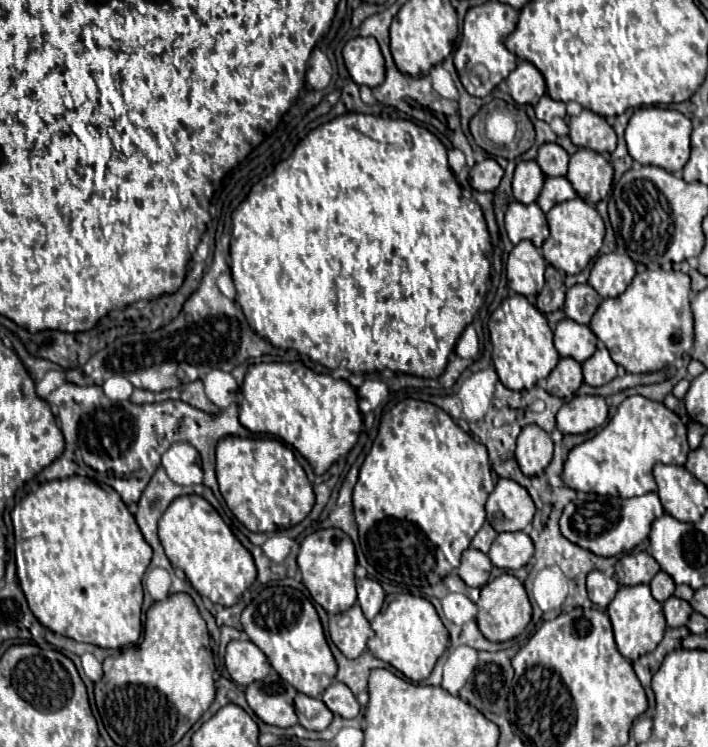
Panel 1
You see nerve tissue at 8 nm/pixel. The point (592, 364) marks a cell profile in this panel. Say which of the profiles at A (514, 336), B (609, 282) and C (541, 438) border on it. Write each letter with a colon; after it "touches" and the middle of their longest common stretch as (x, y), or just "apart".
A: apart
B: apart
C: apart

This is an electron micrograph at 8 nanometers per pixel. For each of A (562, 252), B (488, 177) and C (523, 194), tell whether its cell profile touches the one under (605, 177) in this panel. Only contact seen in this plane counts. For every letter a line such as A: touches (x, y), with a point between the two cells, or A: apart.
A: touches (586, 200)
B: apart
C: apart

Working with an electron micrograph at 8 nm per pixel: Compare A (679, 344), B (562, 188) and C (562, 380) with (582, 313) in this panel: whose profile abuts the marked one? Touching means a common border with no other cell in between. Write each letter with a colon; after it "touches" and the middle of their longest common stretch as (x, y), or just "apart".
A: touches (594, 311)
B: apart
C: apart

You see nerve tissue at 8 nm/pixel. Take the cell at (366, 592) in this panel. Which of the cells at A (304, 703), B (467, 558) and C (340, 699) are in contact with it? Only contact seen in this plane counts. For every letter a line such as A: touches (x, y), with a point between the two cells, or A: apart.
A: apart
B: apart
C: apart

